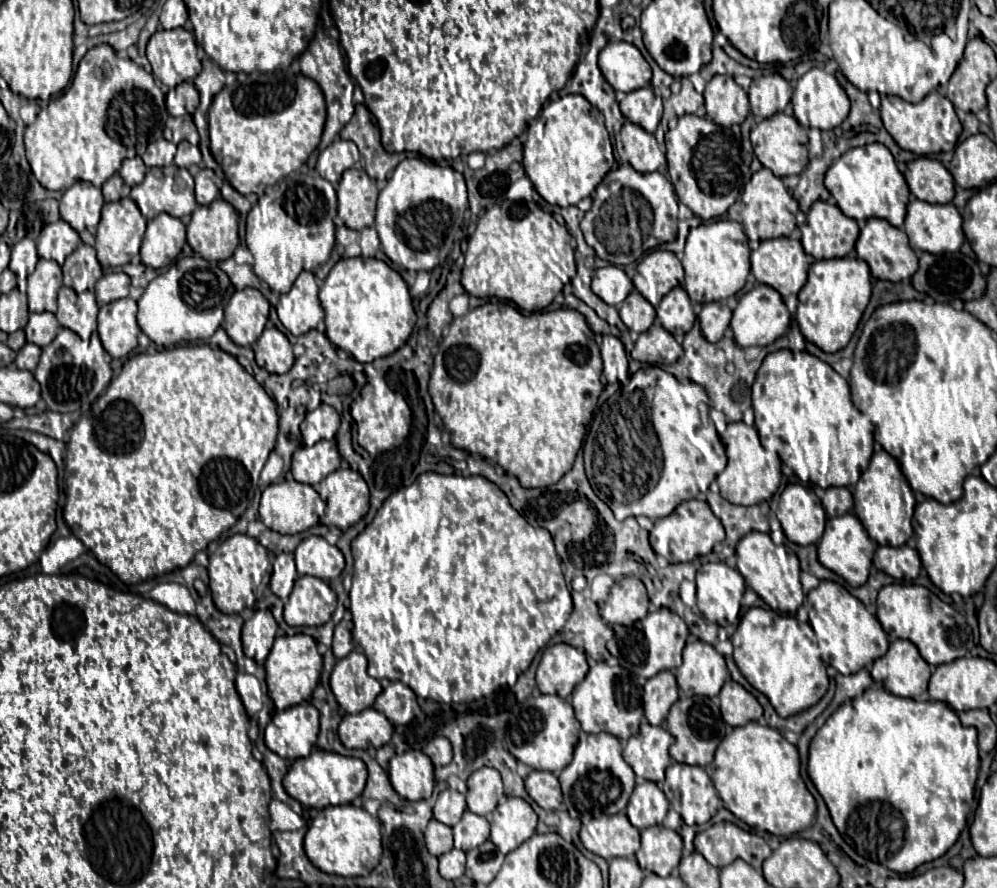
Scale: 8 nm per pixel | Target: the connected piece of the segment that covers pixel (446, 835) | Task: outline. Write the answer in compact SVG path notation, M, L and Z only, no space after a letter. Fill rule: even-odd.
M432 819L426 827L426 847L432 855L442 855L442 853L448 853L454 845L452 845L452 829L448 825L442 825L440 821Z

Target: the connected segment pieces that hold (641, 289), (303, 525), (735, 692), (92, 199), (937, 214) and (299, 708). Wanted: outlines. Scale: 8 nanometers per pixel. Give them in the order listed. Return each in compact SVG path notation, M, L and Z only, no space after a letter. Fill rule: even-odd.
M654 251L640 261L632 281L638 293L658 307L660 299L670 293L670 289L684 283L684 271L674 253Z
M284 479L280 483L272 483L262 491L260 499L260 517L262 523L280 533L280 535L296 535L302 533L314 525L318 525L320 517L325 513L326 504L320 498L319 494L304 483L298 483L294 479Z
M726 681L720 691L720 711L728 725L742 727L748 721L762 719L762 707L752 693L736 681Z
M78 181L62 195L60 217L78 233L84 229L94 233L100 221L102 205L104 205L102 191L90 183Z
M910 199L904 231L910 237L910 247L914 251L954 253L964 241L962 217L952 203L930 205L918 199Z
M310 703L294 705L278 715L266 727L266 747L282 759L306 759L318 737L318 711Z

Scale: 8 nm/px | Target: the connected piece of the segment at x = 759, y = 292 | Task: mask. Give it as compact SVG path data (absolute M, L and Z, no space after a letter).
M758 285L740 297L738 307L732 313L730 327L734 331L734 339L740 347L750 347L750 345L762 345L764 347L768 343L774 343L780 335L787 332L791 318L792 315L786 309L780 293L768 285Z

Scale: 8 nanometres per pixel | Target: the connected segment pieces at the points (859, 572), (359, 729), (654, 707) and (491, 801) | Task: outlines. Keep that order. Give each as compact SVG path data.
M846 513L842 517L828 519L824 537L818 543L818 559L826 569L840 575L848 585L860 587L860 585L866 583L868 571L872 567L870 549L876 549L876 543L868 537L868 533L862 527L862 523L858 521L858 517L854 513Z
M364 709L356 715L344 715L338 737L346 749L384 747L392 737L392 723L376 709Z
M660 671L648 679L644 685L644 713L650 725L660 725L676 699L678 685L672 671Z
M482 767L467 779L466 803L476 815L488 815L496 809L498 799L504 795L500 773L492 767Z

